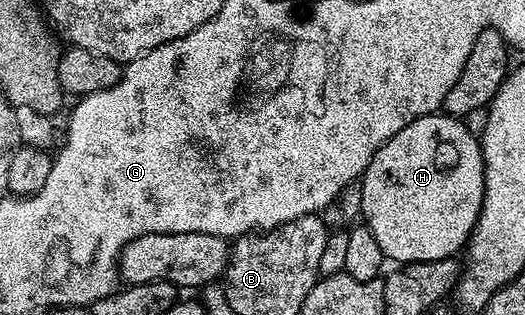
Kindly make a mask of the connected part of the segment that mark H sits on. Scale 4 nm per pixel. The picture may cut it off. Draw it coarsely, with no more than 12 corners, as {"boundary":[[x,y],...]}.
{"boundary":[[425,115],[362,174],[394,265],[457,256],[484,201],[477,134]]}

